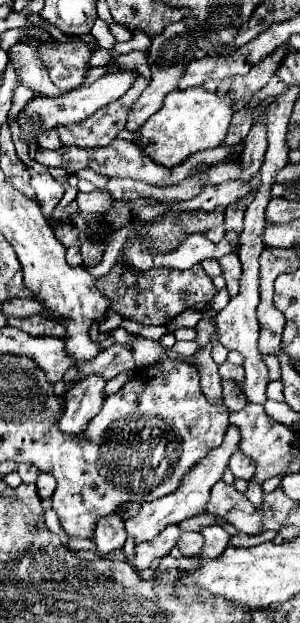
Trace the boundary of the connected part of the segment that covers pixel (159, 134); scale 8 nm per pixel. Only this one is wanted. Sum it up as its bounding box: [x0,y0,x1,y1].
[142,87,234,167]

